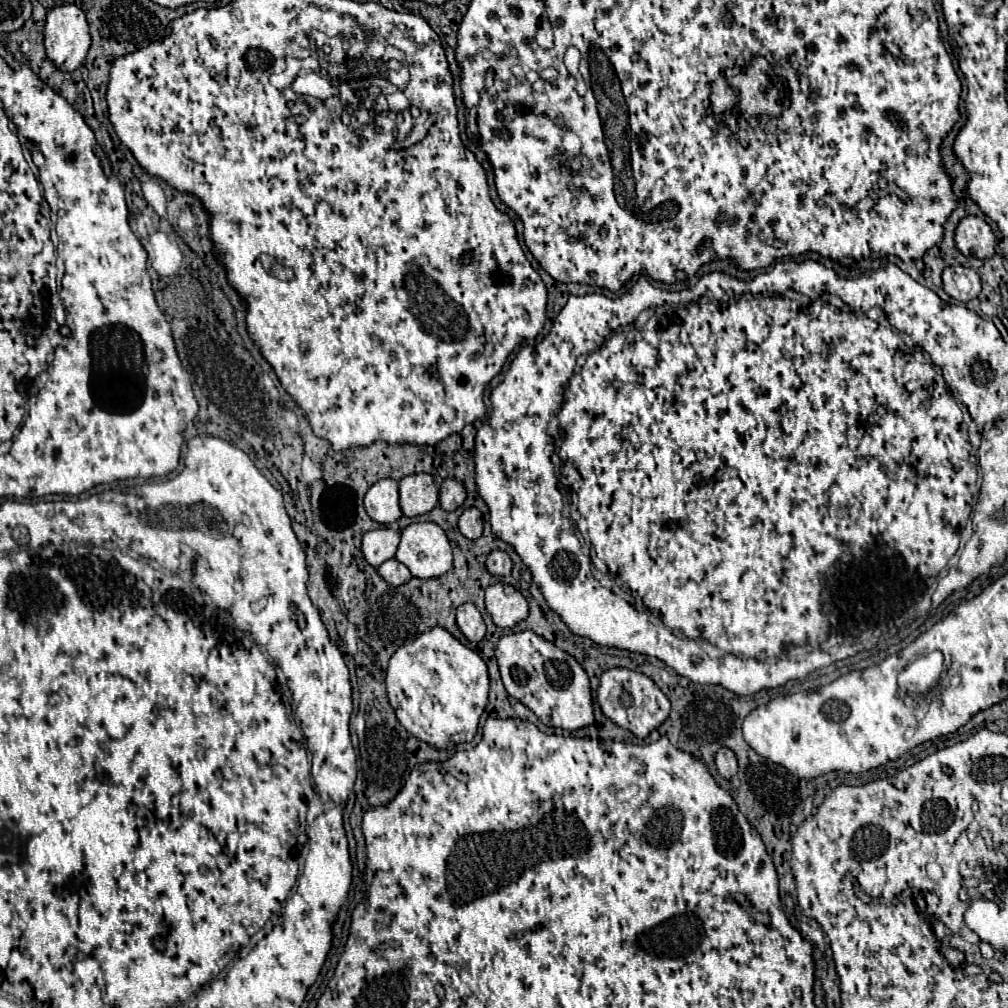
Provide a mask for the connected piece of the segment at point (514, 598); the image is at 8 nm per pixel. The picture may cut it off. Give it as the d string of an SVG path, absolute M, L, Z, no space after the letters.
M496 583L486 589L486 611L502 629L510 629L528 617L526 597L510 583Z

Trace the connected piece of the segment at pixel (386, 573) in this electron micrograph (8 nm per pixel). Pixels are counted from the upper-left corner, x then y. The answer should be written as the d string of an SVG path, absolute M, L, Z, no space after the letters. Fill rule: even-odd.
M388 559L378 567L378 573L390 583L390 585L402 585L412 579L410 571L406 565L402 565L398 559Z

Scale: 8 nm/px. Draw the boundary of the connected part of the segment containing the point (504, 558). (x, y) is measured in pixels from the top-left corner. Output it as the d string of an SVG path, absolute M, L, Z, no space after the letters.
M496 549L496 551L492 551L492 553L488 555L486 567L488 567L488 571L490 571L492 575L504 577L504 575L510 575L510 571L512 571L512 559L510 559L510 555L508 555L506 551Z

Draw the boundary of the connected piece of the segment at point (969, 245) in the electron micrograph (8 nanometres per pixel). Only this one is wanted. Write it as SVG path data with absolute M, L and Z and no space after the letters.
M968 215L960 221L954 241L966 257L986 259L996 253L996 235L992 227L986 223L986 219L976 215Z

